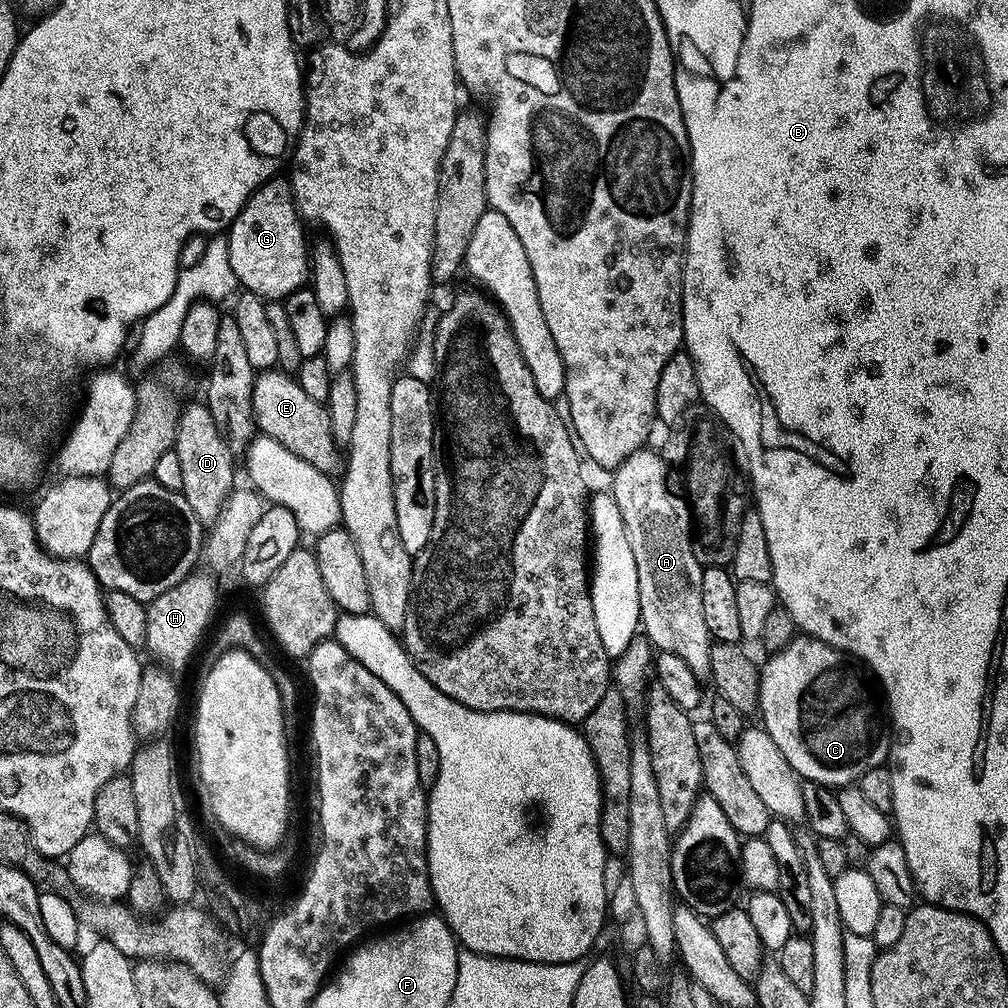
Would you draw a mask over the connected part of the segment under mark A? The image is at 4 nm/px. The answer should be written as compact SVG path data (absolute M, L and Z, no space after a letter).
M645 446L630 454L614 469L611 499L615 500L634 550L634 562L638 566L638 592L640 594L640 623L647 641L653 649L678 654L690 670L697 674L710 673L710 650L714 643L706 630L706 618L702 618L702 574L704 568L692 549L694 521L690 505L683 495L675 496L668 489L670 468L659 451L651 452Z

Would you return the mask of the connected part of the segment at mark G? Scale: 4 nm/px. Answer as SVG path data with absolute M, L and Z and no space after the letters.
M273 178L257 188L226 232L230 266L239 280L239 287L264 297L268 302L279 301L292 292L303 289L310 280L310 248L307 243L304 245L304 228L300 225L301 213L296 206L291 183L287 179L280 179Z

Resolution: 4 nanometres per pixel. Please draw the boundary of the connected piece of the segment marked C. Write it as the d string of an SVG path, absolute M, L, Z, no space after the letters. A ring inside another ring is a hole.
M800 634L797 635L795 640L791 640L784 648L779 648L777 652L771 653L767 658L769 660L763 661L760 669L760 703L758 710L760 714L764 714L762 727L770 734L770 738L774 738L774 744L778 746L778 750L782 750L782 754L786 758L788 765L796 771L801 781L813 780L819 784L826 784L833 790L839 790L845 786L855 785L859 781L860 776L866 774L866 770L879 768L887 761L884 760L887 756L889 759L894 744L891 739L884 740L884 724L880 721L882 696L878 691L877 685L874 683L873 677L870 675L869 669L857 657L842 651L840 648L835 648L833 644L817 640L815 636Z

